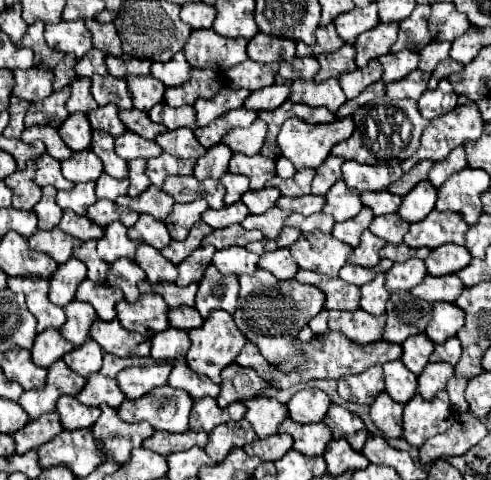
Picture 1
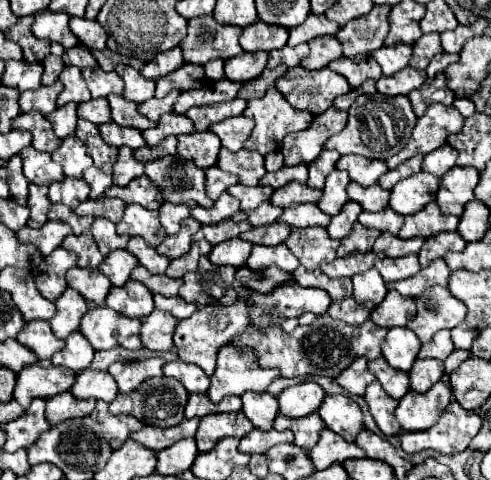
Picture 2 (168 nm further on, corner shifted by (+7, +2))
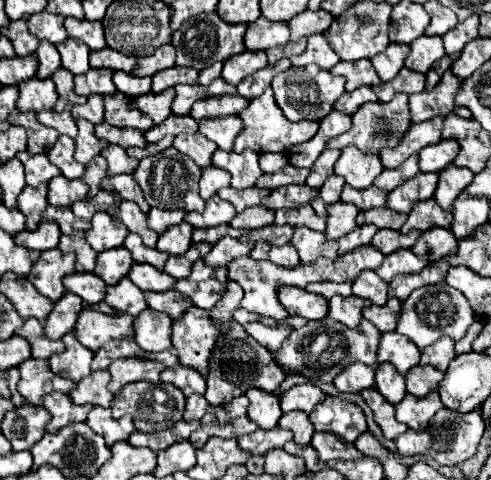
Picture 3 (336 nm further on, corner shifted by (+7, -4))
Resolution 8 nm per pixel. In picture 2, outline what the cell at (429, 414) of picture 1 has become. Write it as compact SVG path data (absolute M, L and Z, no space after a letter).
M436 382L428 392L418 394L410 390L396 408L396 418L400 422L400 434L428 430L440 418L440 412L452 400L452 392L444 382Z

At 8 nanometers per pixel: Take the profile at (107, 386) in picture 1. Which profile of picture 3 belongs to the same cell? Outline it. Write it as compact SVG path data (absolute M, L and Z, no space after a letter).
M108 370L92 372L90 376L84 376L84 380L76 384L76 388L70 392L70 398L74 404L92 404L110 408L114 394L108 390L108 382L110 382Z

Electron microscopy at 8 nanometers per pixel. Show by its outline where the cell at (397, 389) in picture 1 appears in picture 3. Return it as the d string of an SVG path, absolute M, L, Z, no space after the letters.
M388 362L378 364L376 368L376 388L390 404L398 404L406 396L404 376L398 374L396 368L392 368L392 364Z

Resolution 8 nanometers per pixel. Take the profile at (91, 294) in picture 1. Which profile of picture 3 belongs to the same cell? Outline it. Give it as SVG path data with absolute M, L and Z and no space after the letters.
M74 272L64 278L64 286L80 296L86 304L98 304L106 294L106 282L92 272Z

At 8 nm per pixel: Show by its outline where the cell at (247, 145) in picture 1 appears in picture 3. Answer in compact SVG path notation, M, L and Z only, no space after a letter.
M222 116L216 120L202 120L198 132L208 140L216 142L222 150L232 150L236 136L242 132L242 120L238 116Z

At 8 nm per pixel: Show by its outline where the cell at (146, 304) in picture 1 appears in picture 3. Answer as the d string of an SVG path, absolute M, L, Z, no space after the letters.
M124 278L114 286L108 286L106 290L106 298L104 302L114 308L116 312L126 312L130 316L138 316L142 310L146 310L146 302L144 302L144 294L140 288L136 288L132 284L132 280Z

